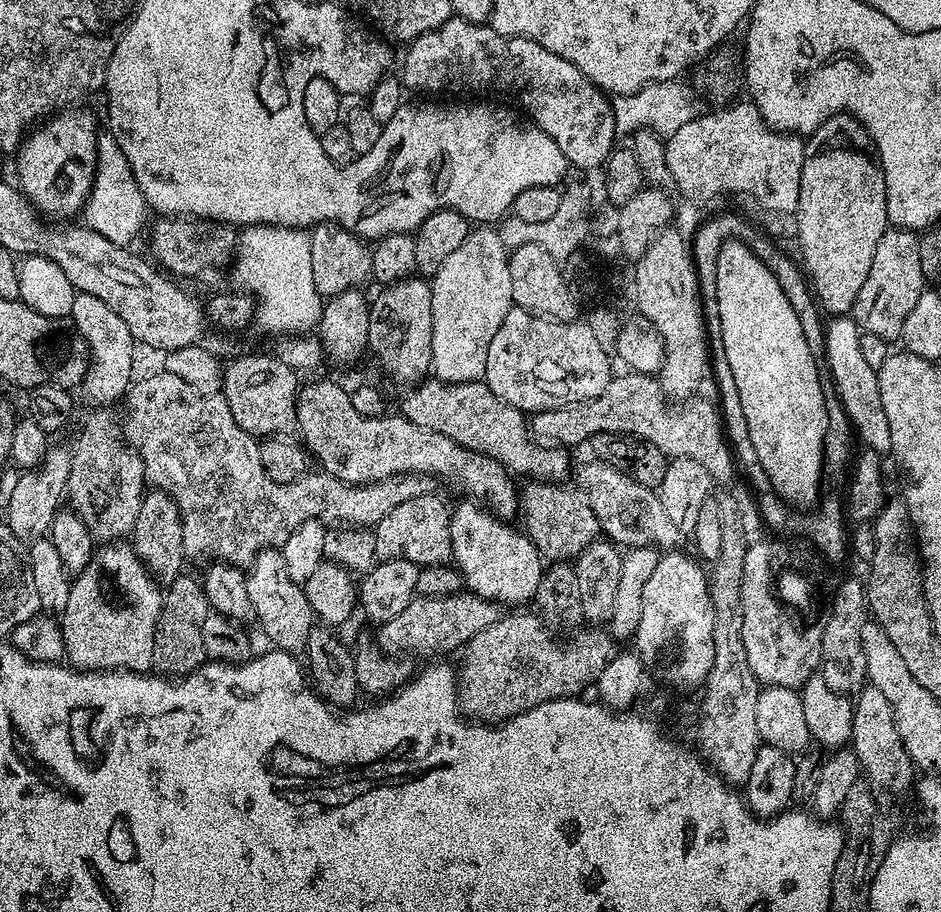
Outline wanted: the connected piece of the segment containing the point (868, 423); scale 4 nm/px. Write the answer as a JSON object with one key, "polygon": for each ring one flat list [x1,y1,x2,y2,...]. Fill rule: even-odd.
{"polygon":[[840,314,827,321,824,330,824,352,828,355,828,365,836,383,842,406,852,424,855,439,860,440,865,449,879,454,891,453,890,421,886,418,886,410,882,410,882,394,877,369,871,368,862,354,860,328,851,315]]}

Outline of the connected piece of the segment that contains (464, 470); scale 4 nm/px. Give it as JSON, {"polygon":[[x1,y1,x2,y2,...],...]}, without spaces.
{"polygon":[[316,380,297,391,295,427,300,428,303,447,320,459,319,467,347,484,373,484,407,472,433,472,449,476,468,495,465,497,483,502,499,520,515,521,521,511,517,485,512,485,513,477,499,462,471,452,446,434,423,429,401,414,366,418,354,410,351,391,332,380]]}

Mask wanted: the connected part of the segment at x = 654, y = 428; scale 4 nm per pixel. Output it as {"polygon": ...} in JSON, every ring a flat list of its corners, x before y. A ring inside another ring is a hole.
{"polygon":[[639,374,613,375,606,390,598,398,586,402,570,402,561,408,533,412,530,416,531,434,545,445,571,446,587,445,594,434,622,434,634,436,648,444,658,446,662,454,673,460,690,458,698,466,706,466,713,481,728,486,732,475,738,472,733,451,726,439,721,413,717,405,701,398,692,398,679,406,673,406,660,388,656,376]]}

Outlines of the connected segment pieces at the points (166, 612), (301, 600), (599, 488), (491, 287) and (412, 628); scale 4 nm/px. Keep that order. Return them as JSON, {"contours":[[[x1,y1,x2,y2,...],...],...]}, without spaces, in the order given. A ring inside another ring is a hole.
{"contours":[[[181,574,173,584,167,585,152,647,152,662,157,673,168,678,179,678,205,663,202,622,206,622,209,611,203,583,197,577,195,580,188,574]],[[265,548,256,555,247,569,246,590,250,590,250,606,255,623,260,623,262,631,268,635,269,645,279,651,300,654,308,641,308,634,314,627,314,617,310,602,306,602,303,587,296,584,289,574,286,574,286,565,283,554,276,548]],[[588,458,580,468,580,484,579,487,599,520,601,531,619,547,653,546,672,550,681,547,683,540,686,540,686,534,674,525,665,512,659,493,653,488,635,484,629,476,614,470,614,466]],[[476,226,469,231,468,237,438,266,435,276,431,277,432,317,434,334,432,335,432,367,435,379,445,383,470,383,479,381,486,370,486,350,490,350,490,341,498,334,506,314,513,308,510,290,509,249,504,247,499,231,492,226]],[[461,590,447,596,421,596,398,614,398,618,390,618,390,622,379,625,378,643,385,650,401,648,404,652,413,652,416,656,432,656,428,658,444,658,447,652,463,649,464,645,474,638,474,634,482,634,486,626,494,626,502,615,501,605,495,604,474,592]]]}

